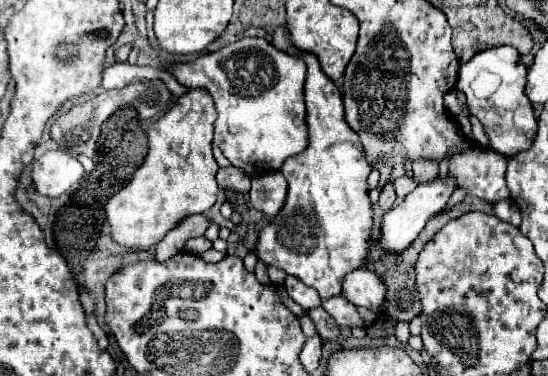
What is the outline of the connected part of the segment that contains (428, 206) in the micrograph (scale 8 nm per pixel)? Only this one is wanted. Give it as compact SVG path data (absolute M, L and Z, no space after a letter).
M436 179L432 183L424 183L424 185L418 185L400 205L392 207L384 217L382 217L382 223L380 223L380 239L378 239L378 245L382 249L384 255L394 255L394 253L400 253L404 251L406 247L410 247L410 243L418 237L418 233L422 231L422 227L426 225L426 221L440 213L446 205L446 201L450 199L452 191L456 189L454 181L452 179Z

